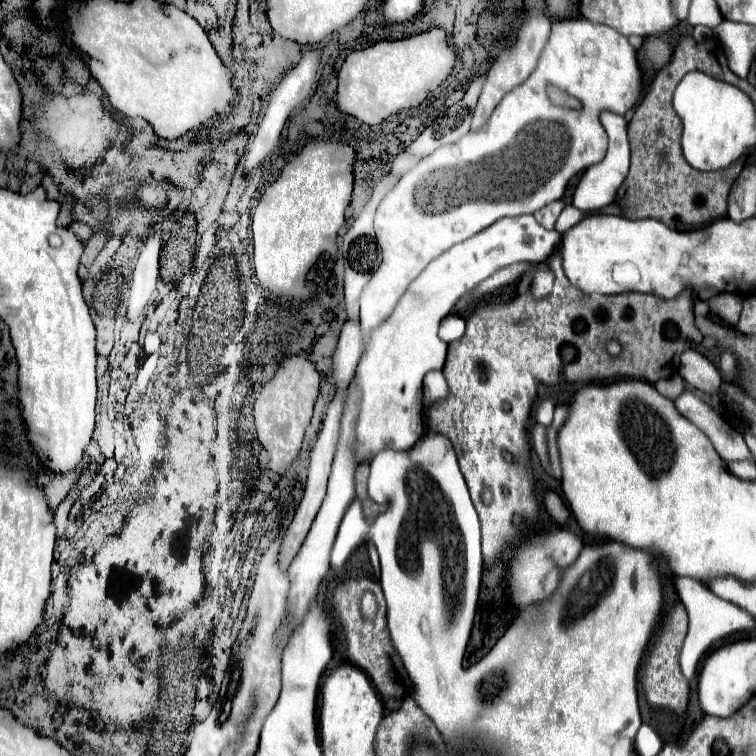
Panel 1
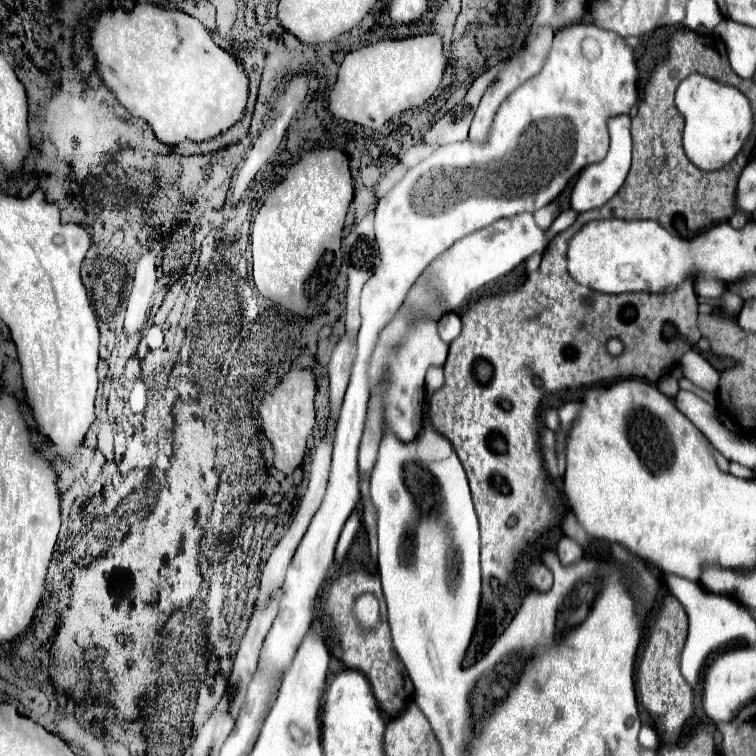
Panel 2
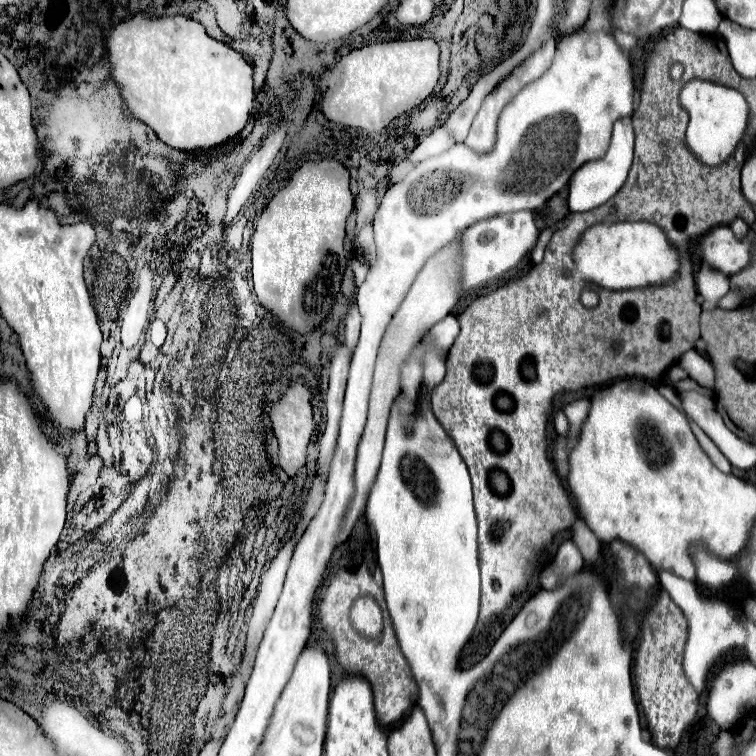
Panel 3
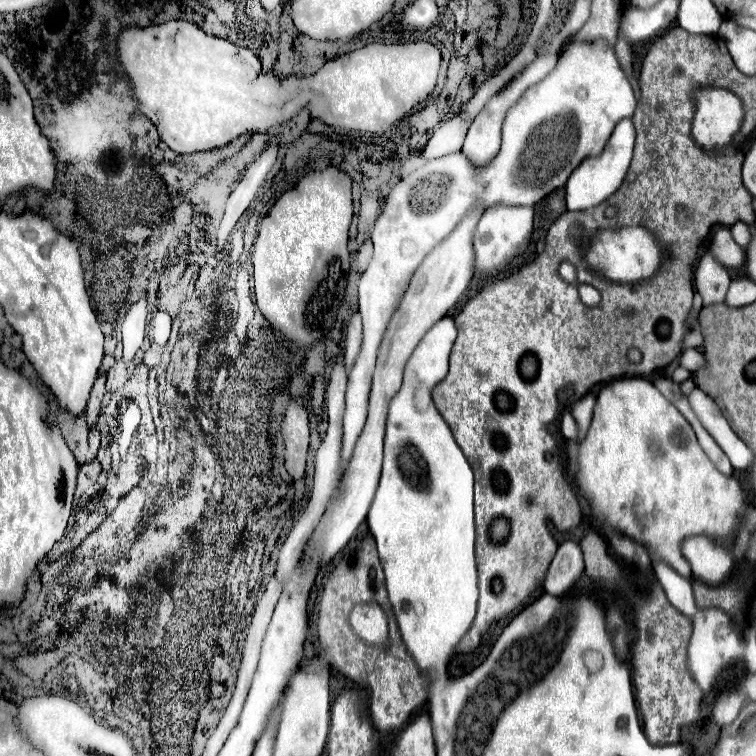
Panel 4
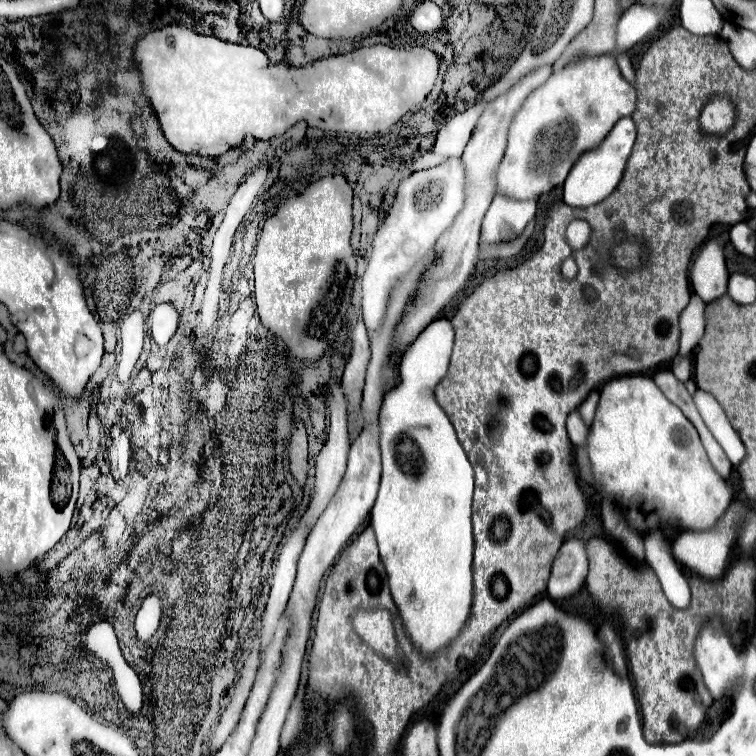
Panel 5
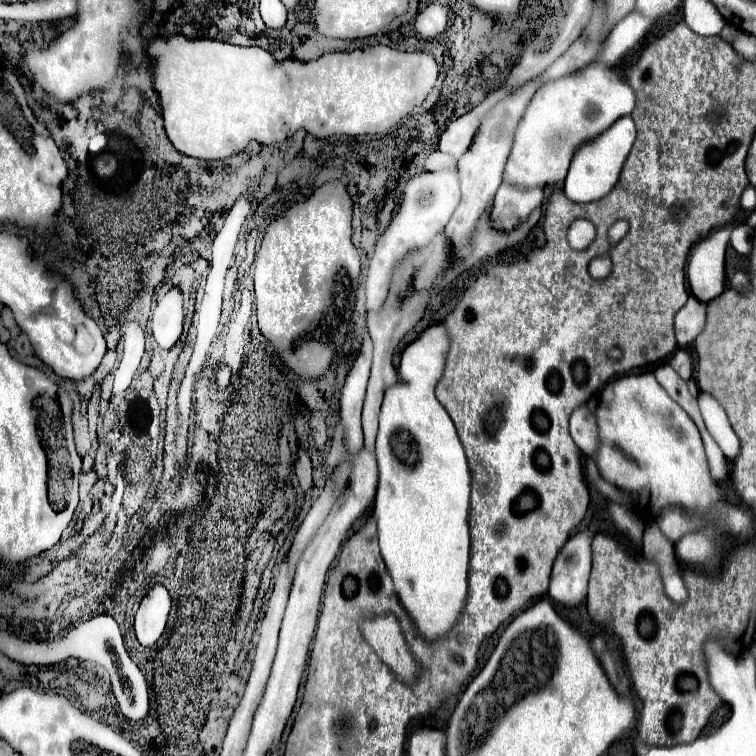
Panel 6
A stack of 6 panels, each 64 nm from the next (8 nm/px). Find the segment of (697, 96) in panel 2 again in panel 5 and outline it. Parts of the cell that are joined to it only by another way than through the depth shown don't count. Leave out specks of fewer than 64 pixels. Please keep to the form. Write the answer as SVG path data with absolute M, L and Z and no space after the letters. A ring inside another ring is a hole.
M714 96L700 114L700 128L706 134L724 134L734 122L734 104L726 96Z

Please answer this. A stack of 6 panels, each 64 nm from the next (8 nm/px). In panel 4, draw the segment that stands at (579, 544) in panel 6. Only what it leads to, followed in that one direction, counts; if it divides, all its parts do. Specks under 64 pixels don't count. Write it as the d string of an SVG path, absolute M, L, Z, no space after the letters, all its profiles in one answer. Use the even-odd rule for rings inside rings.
M564 542L550 564L544 590L548 594L564 594L570 588L574 588L574 584L580 580L582 574L584 574L584 556L580 546L576 542Z

